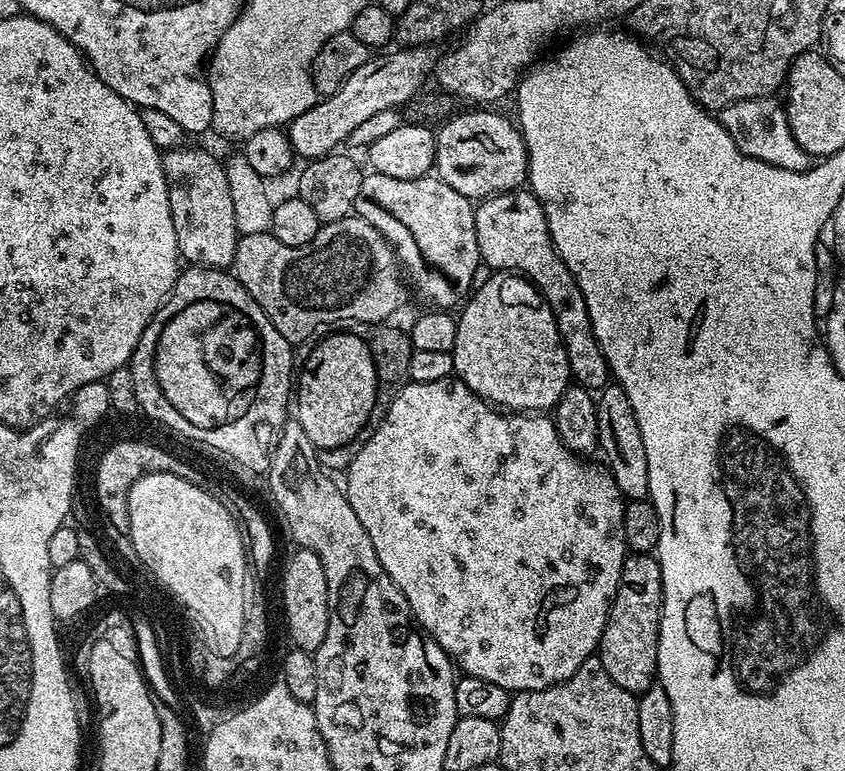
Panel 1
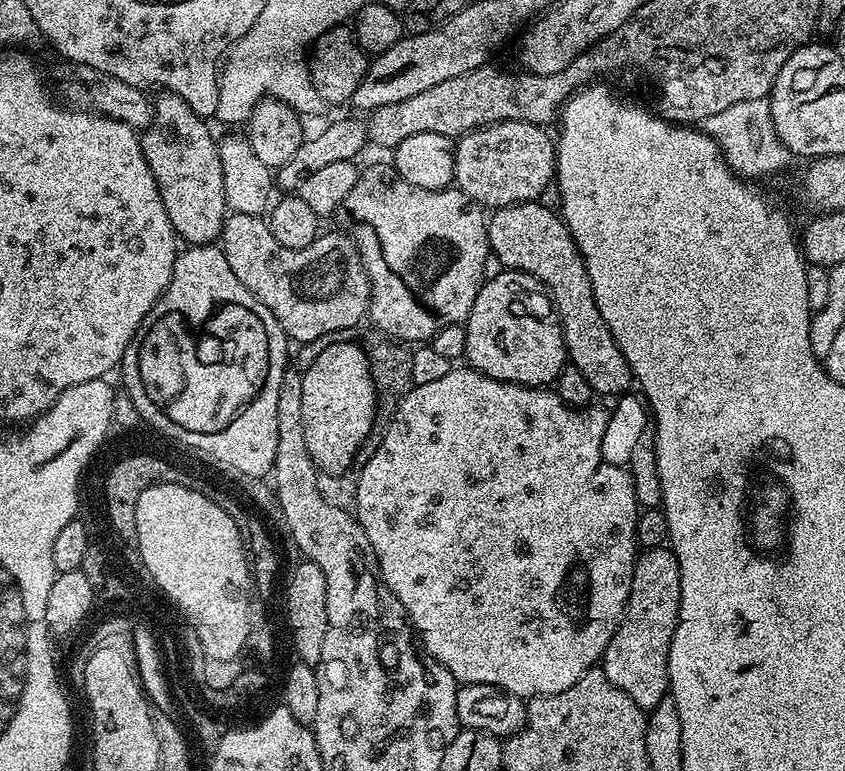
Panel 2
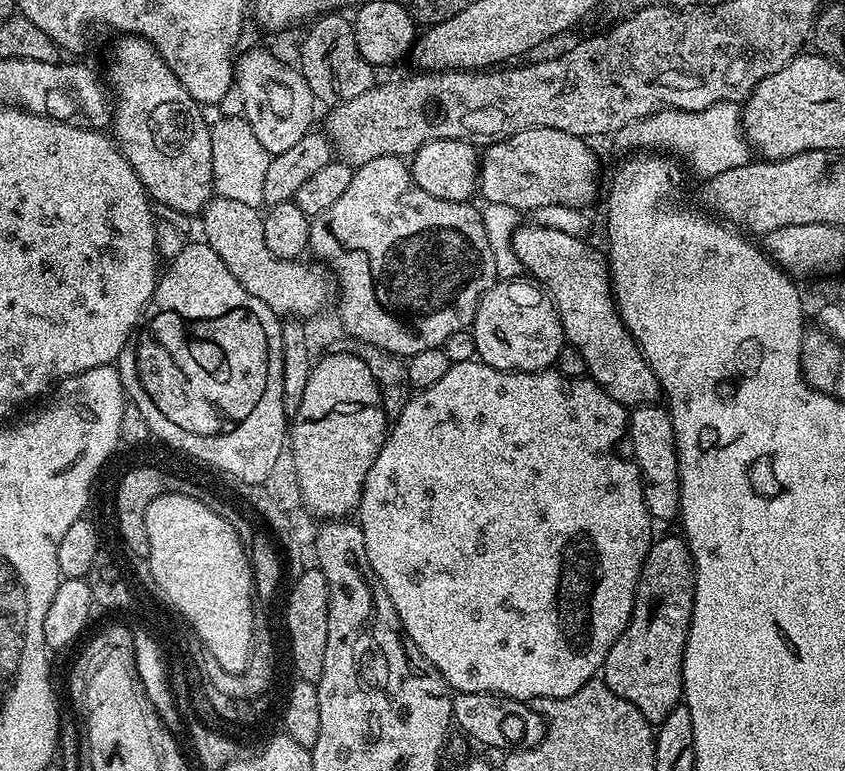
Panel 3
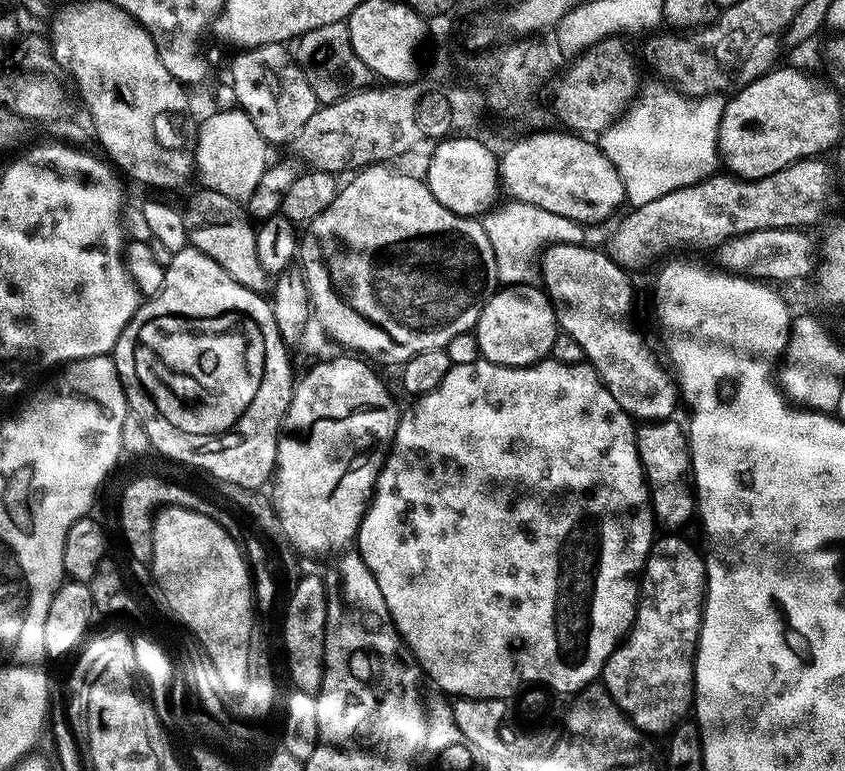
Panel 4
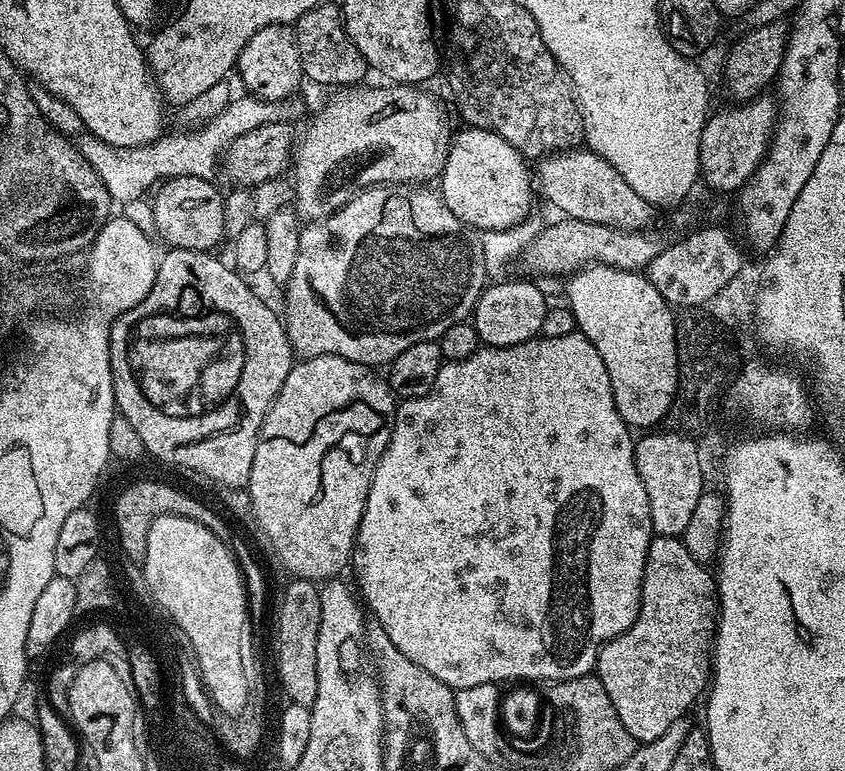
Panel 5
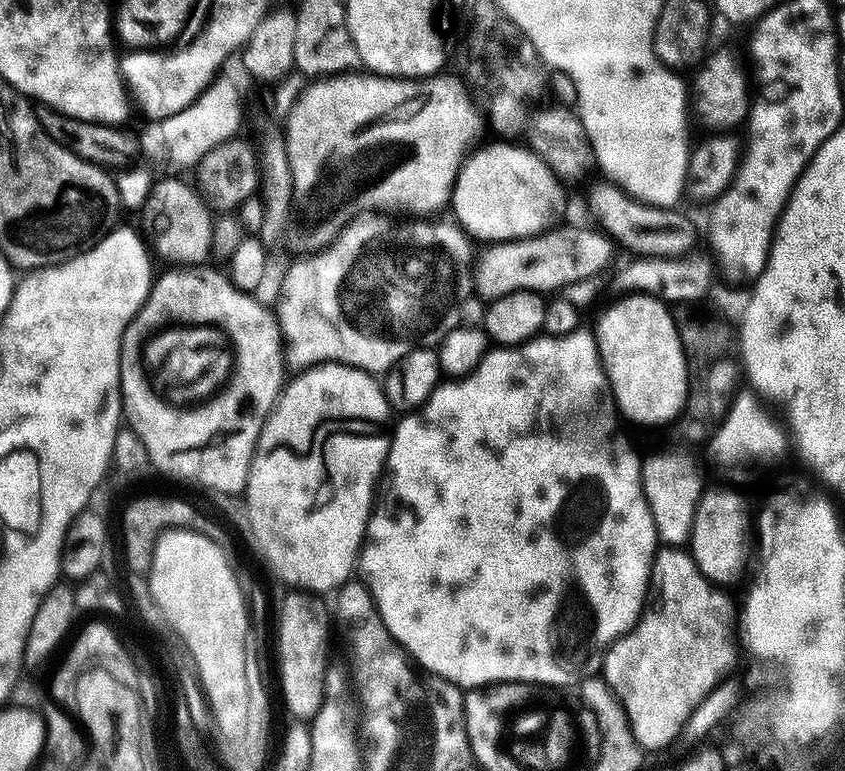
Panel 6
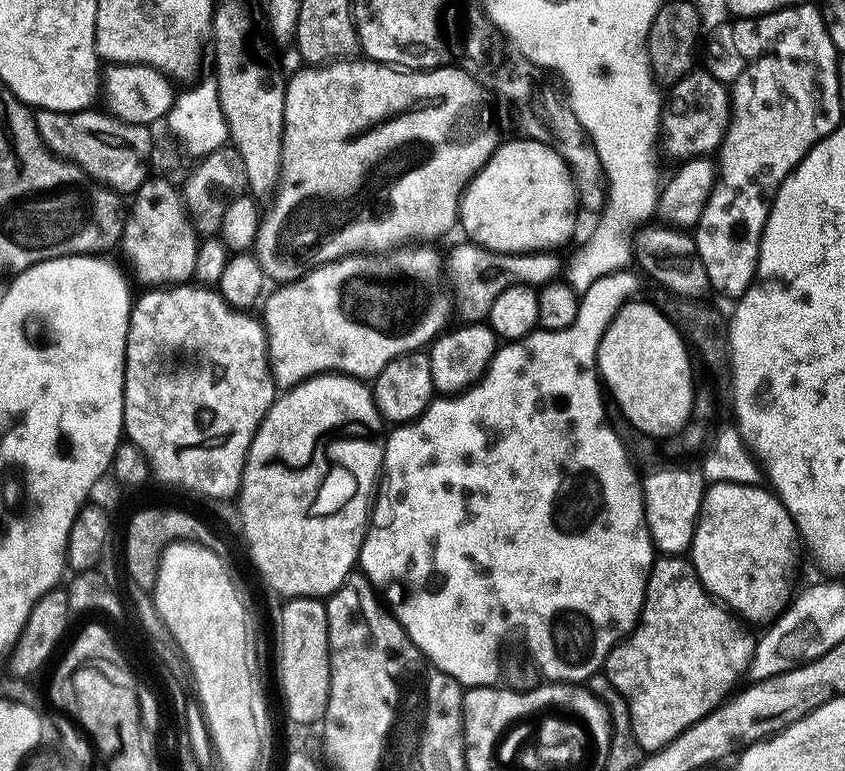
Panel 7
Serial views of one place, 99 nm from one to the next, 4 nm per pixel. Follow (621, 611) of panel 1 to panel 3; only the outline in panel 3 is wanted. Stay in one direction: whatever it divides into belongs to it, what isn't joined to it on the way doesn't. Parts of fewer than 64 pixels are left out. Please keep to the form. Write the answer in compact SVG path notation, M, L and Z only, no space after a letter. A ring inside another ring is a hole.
M664 536L649 547L640 577L636 583L636 601L632 617L622 635L610 646L604 659L602 679L626 702L630 702L653 726L670 714L682 702L684 695L684 648L688 644L688 627L692 625L692 603L696 597L696 574L688 541L676 536Z

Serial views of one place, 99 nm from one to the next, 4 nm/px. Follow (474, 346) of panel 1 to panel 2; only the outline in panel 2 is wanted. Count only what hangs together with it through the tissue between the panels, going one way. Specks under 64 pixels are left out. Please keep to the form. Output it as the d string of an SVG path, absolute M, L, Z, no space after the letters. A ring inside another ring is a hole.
M503 270L496 277L485 279L466 321L464 356L467 363L483 376L504 380L507 384L525 384L527 388L555 385L566 363L566 349L564 333L560 331L560 321L547 291L541 290L525 272L515 270Z

